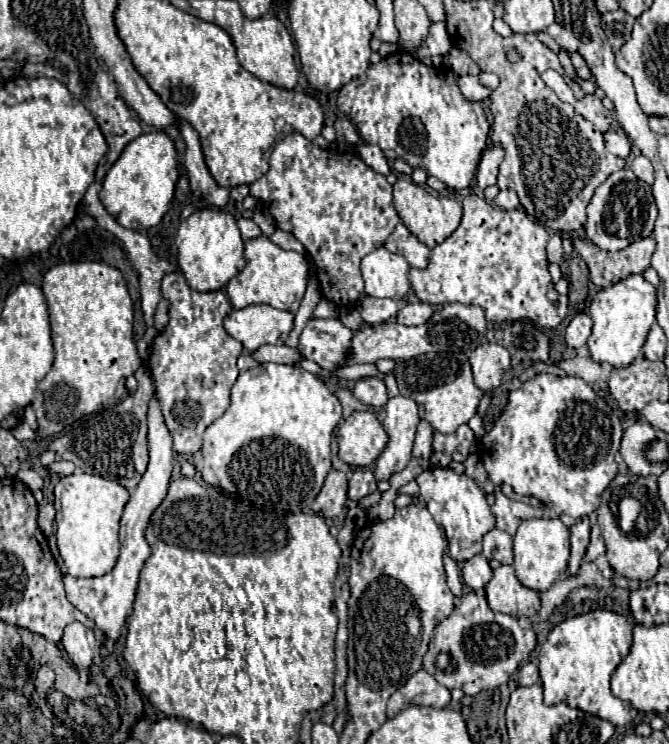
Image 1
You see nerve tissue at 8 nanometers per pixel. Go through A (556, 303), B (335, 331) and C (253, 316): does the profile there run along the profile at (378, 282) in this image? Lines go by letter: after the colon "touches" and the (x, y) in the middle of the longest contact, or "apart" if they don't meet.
A: touches (409, 280)
B: apart
C: apart

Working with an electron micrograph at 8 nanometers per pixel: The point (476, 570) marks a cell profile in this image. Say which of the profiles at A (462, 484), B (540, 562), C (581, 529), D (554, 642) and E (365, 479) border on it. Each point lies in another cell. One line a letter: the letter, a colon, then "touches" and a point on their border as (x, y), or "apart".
A: touches (472, 556)
B: apart
C: apart
D: apart
E: apart

